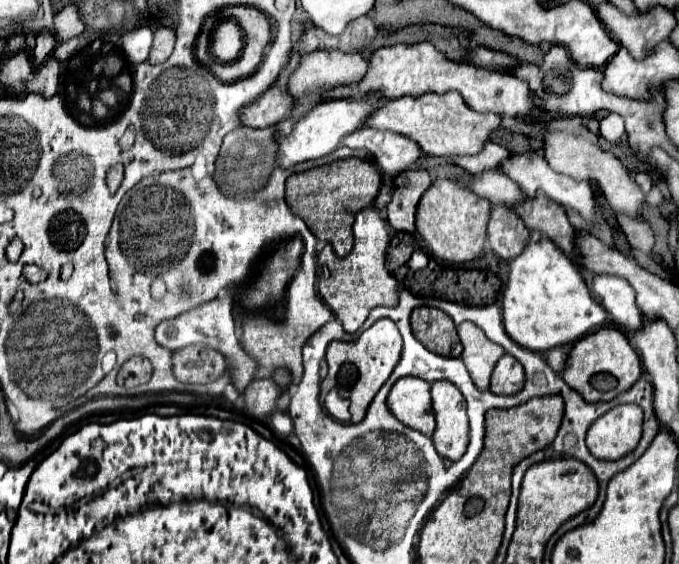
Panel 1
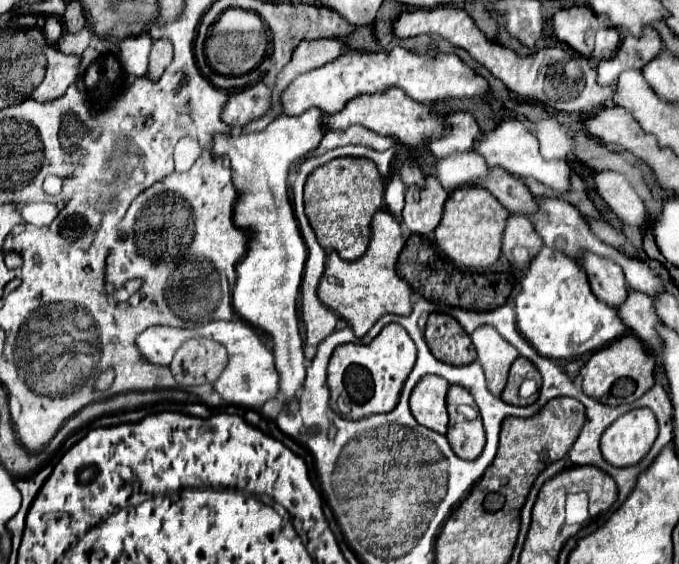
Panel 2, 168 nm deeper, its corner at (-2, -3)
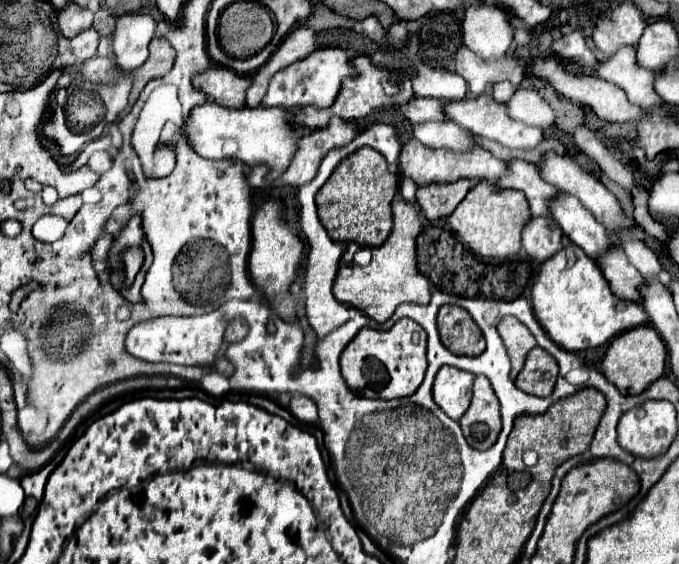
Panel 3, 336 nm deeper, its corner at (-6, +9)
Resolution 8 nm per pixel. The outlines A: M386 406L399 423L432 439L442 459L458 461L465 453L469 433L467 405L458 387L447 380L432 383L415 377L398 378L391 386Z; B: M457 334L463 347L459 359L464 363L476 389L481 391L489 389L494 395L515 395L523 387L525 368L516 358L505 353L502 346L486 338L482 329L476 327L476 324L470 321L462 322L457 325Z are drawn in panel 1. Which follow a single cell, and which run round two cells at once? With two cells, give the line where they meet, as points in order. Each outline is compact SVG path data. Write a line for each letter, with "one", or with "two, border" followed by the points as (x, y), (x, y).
A: two, border (431, 383), (429, 385), (429, 394), (434, 417), (434, 428), (431, 436)
B: two, border (504, 352), (491, 369), (488, 382), (489, 388)

